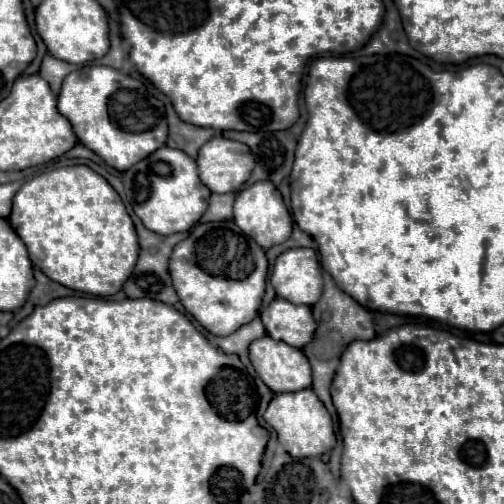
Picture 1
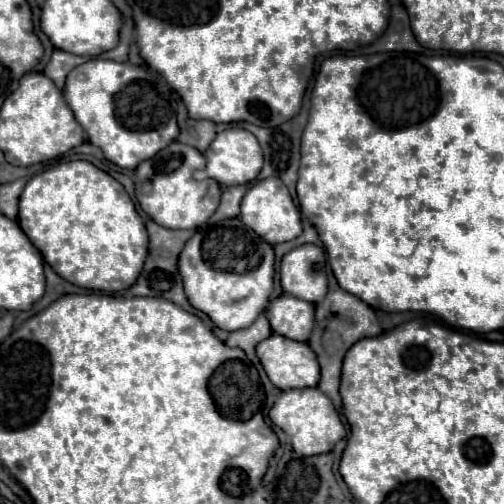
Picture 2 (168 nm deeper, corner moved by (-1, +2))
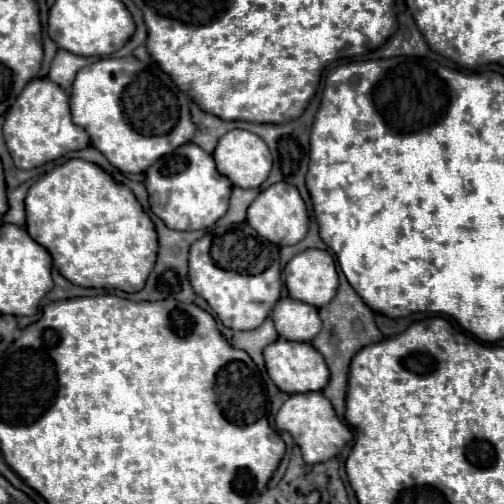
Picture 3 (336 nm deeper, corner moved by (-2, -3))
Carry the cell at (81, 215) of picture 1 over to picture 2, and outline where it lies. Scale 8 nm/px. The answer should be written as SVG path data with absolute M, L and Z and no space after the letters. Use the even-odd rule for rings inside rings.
M87 160L65 162L33 176L19 198L17 222L33 246L43 254L43 260L61 278L81 288L101 292L125 290L135 284L147 256L147 230L125 188Z

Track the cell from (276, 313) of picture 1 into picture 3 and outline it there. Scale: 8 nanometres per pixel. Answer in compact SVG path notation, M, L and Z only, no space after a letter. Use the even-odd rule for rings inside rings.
M290 297L280 299L274 305L272 321L278 335L288 341L312 341L322 329L318 309Z

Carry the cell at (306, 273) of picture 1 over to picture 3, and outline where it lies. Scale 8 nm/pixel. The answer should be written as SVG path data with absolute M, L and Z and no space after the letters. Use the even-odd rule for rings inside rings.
M306 249L292 257L284 269L284 279L292 299L314 307L326 305L338 289L334 257L322 249Z

